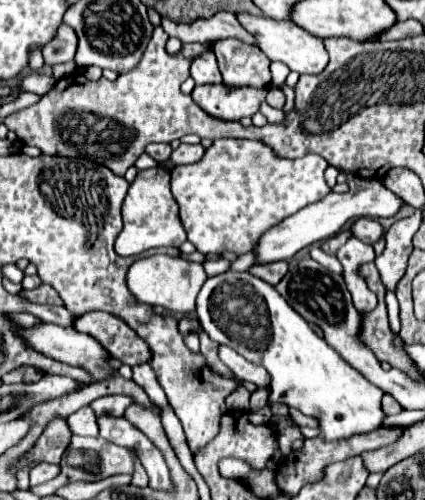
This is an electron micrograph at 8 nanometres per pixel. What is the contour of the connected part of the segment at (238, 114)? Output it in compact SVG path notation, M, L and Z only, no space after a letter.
M206 84L196 86L192 98L210 116L222 120L240 120L258 112L266 92L266 88L228 88L226 84Z

